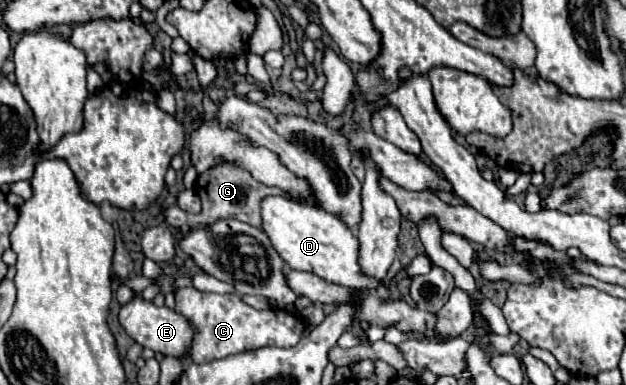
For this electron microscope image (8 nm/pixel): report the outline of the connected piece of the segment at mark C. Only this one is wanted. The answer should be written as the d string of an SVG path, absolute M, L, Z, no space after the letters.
M185 287L175 291L175 311L189 317L195 329L191 359L195 363L207 363L213 359L223 359L227 355L237 355L243 351L253 351L261 347L293 347L299 343L303 335L303 319L293 317L283 309L253 309L243 303L237 293L203 293L193 287Z

